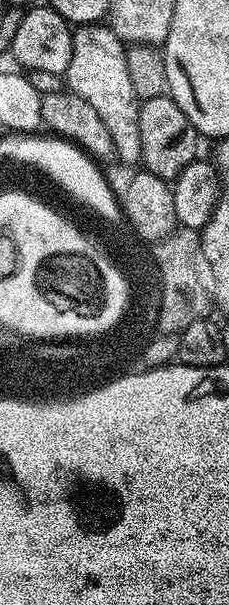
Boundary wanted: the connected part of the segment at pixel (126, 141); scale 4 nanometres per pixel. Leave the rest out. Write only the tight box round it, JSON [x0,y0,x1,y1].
[63,22,141,165]

